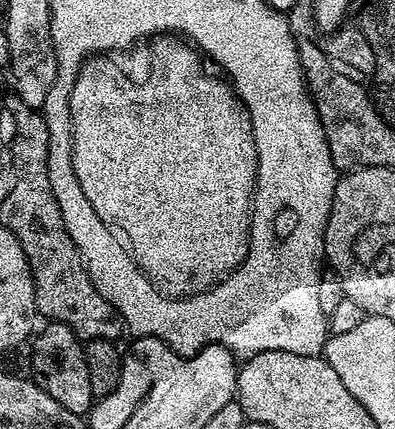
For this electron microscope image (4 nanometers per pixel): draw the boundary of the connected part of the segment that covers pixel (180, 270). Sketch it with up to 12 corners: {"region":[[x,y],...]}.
{"region":[[181,37],[97,57],[75,177],[170,297],[249,252],[250,115]]}

